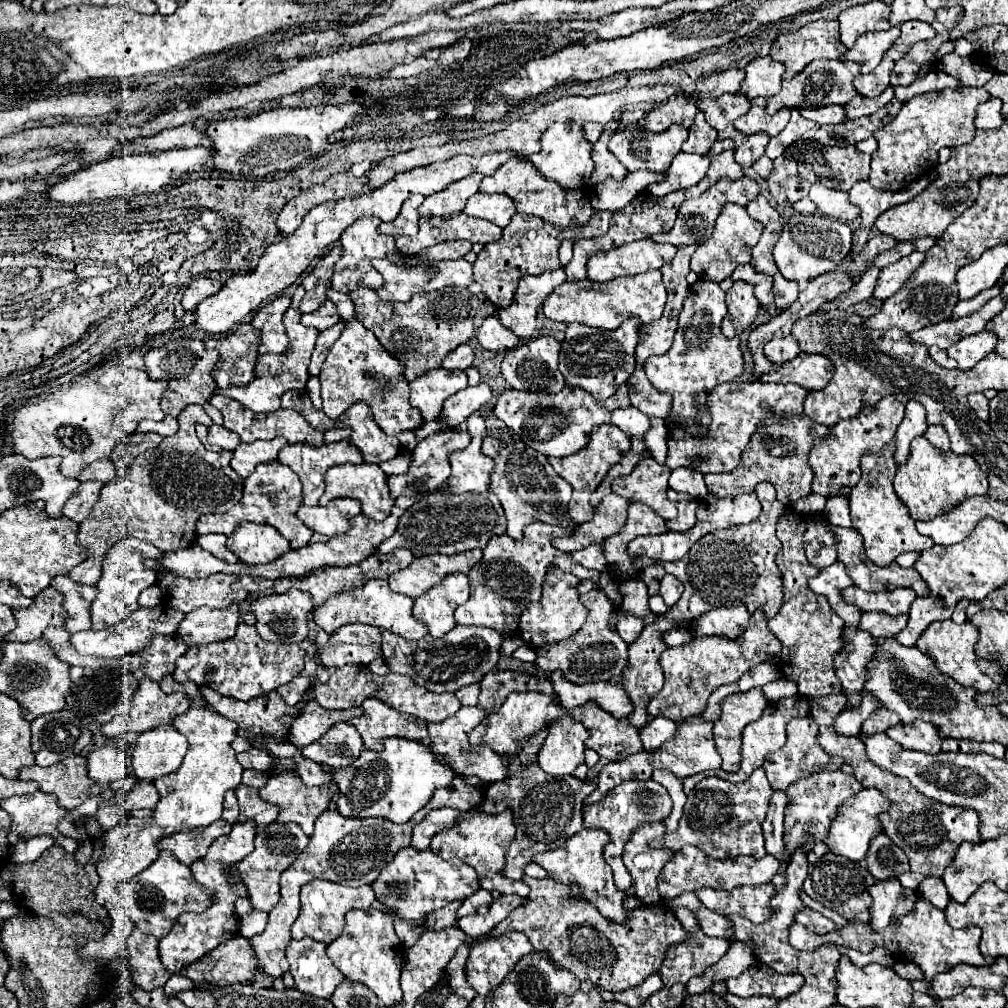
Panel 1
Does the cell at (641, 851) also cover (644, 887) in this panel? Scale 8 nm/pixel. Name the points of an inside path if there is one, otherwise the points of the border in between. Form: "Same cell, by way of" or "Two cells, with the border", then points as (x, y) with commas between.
Same cell, by way of (634, 851), (628, 860), (632, 867)

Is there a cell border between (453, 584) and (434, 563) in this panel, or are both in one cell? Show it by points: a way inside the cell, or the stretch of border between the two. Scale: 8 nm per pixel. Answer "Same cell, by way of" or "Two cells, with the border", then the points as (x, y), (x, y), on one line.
Two cells, with the border (414, 601), (419, 596), (425, 594), (426, 591), (432, 590), (433, 586), (441, 583), (442, 579), (445, 579), (449, 574), (461, 573), (468, 575)

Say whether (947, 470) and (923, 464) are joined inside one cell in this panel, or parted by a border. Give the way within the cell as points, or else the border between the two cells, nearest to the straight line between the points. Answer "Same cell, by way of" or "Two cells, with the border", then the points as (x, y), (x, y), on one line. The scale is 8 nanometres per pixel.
Same cell, by way of (932, 460)

